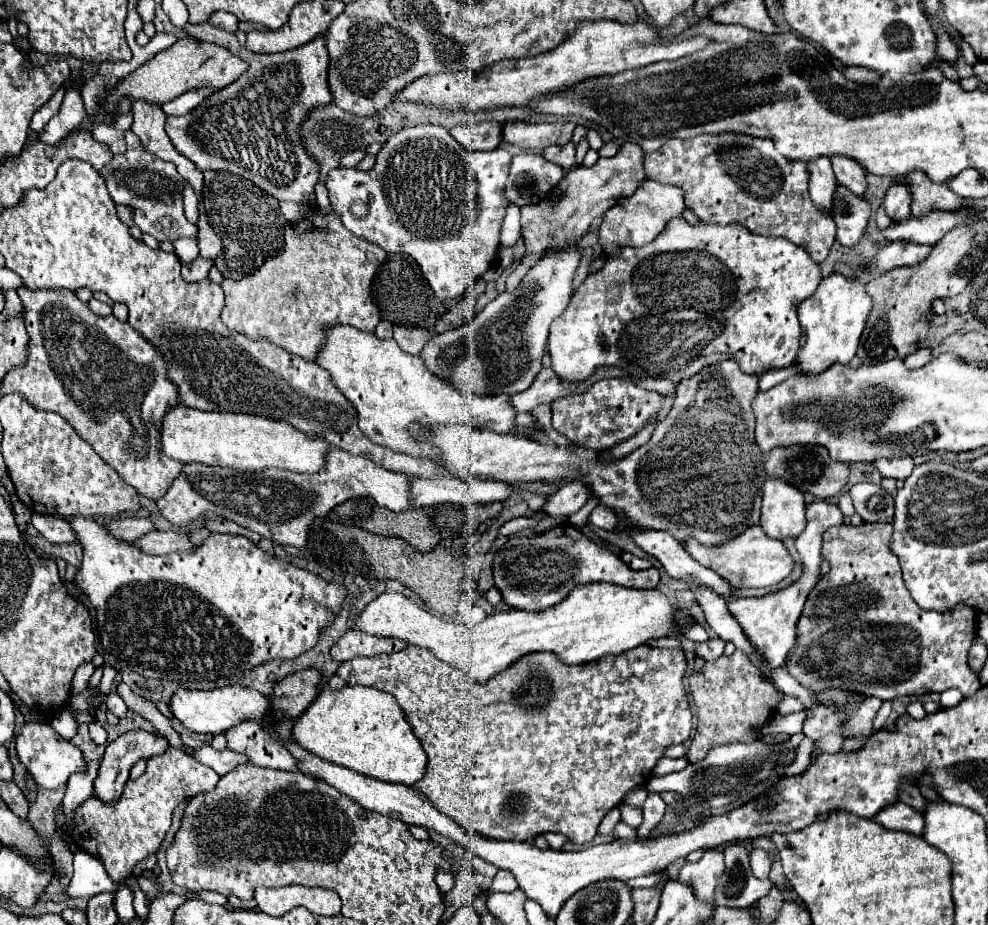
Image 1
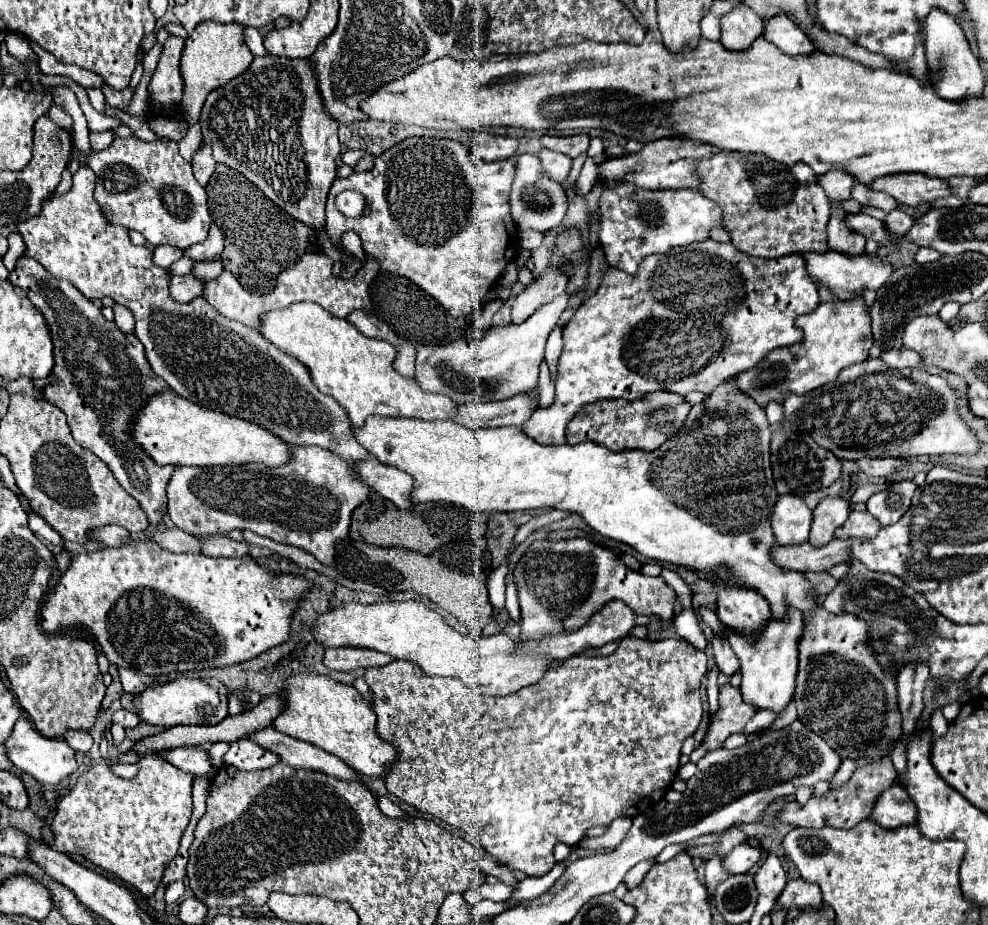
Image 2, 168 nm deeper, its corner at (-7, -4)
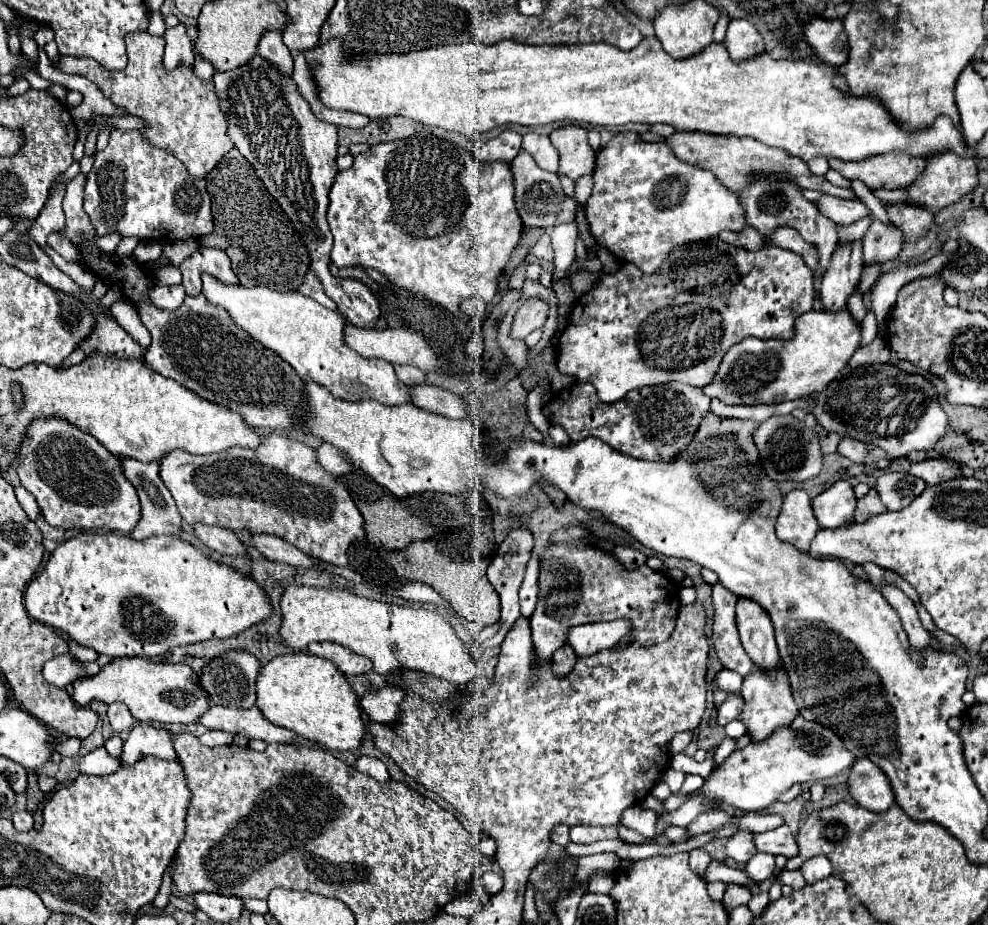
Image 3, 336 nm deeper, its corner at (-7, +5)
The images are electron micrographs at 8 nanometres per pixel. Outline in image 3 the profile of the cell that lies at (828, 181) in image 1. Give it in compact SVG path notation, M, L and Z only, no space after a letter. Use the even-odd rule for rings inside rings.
M861 241L837 245L831 267L827 269L819 287L819 297L825 311L835 313L845 309L849 295L857 291L863 271L861 245Z

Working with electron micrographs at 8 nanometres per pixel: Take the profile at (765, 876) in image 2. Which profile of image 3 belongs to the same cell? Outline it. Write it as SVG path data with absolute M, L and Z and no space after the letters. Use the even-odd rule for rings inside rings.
M755 853L755 857L747 863L745 873L751 877L751 881L761 883L765 881L775 869L775 857L769 853Z

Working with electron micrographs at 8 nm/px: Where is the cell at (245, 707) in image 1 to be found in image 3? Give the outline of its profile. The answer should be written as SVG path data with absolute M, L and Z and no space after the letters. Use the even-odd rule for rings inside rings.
M115 657L111 663L103 665L97 675L93 677L81 677L73 681L73 699L77 705L87 705L91 699L101 701L105 705L109 703L125 703L131 711L131 715L137 721L159 721L159 723L195 723L201 713L205 713L205 707L209 707L209 697L201 685L197 685L197 673L185 665L185 663L155 663L147 657Z

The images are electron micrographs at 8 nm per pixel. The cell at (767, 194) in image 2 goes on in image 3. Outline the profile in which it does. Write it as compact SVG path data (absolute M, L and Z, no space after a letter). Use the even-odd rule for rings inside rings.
M753 181L753 185L749 185L749 189L745 189L745 193L739 193L741 197L741 205L745 205L745 217L747 223L753 225L763 237L767 237L773 229L785 225L785 227L793 227L797 229L803 239L807 243L811 243L817 253L819 253L819 267L817 267L817 277L821 277L825 273L825 269L831 263L835 245L837 245L837 225L833 221L829 221L825 215L819 213L817 205L807 201L801 193L801 189L797 189L797 185L793 185L791 181Z

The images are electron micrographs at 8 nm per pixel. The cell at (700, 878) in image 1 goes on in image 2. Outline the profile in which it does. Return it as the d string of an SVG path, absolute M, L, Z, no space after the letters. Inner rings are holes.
M739 844L739 846L735 846L729 854L723 856L721 864L723 864L723 868L725 868L729 874L743 874L743 872L747 872L753 864L759 862L761 852L763 852L761 848L751 848L751 846L747 846L747 844Z

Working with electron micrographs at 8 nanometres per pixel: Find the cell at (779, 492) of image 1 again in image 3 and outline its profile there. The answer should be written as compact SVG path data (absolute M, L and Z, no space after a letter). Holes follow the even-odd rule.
M795 489L783 497L783 509L777 519L777 537L793 543L799 551L809 551L813 537L819 531L811 499L805 491Z

